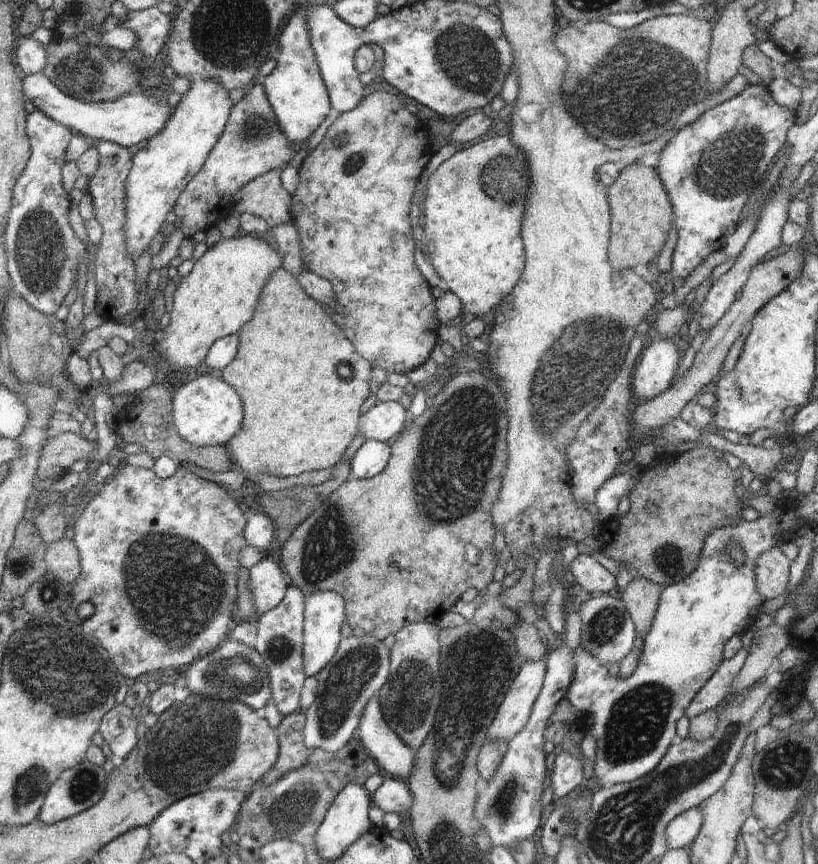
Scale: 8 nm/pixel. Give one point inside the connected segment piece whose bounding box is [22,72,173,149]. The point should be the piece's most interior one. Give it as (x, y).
(129, 120)

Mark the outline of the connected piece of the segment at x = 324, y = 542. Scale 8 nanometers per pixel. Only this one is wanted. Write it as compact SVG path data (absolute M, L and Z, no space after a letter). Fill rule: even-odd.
M466 367L461 370L458 376L450 378L448 382L444 383L441 391L432 398L432 402L432 406L427 408L422 416L413 419L409 417L406 427L391 441L391 456L388 460L388 466L378 477L364 480L355 479L342 484L338 490L328 496L326 502L322 502L318 509L292 532L290 538L283 543L283 551L280 552L282 555L281 567L284 573L292 580L292 584L304 594L304 597L321 591L342 594L342 598L346 602L346 620L344 620L344 623L350 626L352 635L358 638L368 635L374 636L376 640L382 642L389 636L395 636L402 628L411 623L437 624L442 614L460 600L466 590L474 588L481 594L499 579L497 572L500 571L500 565L494 546L495 529L490 508L492 508L492 502L498 498L498 490L500 490L500 484L502 484L500 474L502 474L504 462L506 462L506 430L508 430L508 416L506 416L508 400L506 400L506 394L494 378L487 378L479 371L472 371ZM412 528L418 530L418 538L412 536ZM412 540L426 542L426 544L416 544ZM466 544L472 544L480 551L480 561L477 564L470 564L464 558Z

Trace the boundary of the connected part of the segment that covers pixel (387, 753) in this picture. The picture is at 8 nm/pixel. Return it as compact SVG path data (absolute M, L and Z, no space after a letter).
M378 693L370 698L369 705L360 716L357 737L380 770L400 779L410 776L410 772L414 771L416 753L386 724Z

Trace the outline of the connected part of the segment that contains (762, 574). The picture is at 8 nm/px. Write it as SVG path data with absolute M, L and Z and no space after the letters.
M779 546L766 550L766 554L762 554L762 556L756 560L756 590L760 592L760 596L765 600L778 598L778 596L788 588L790 564L791 561L781 552Z

